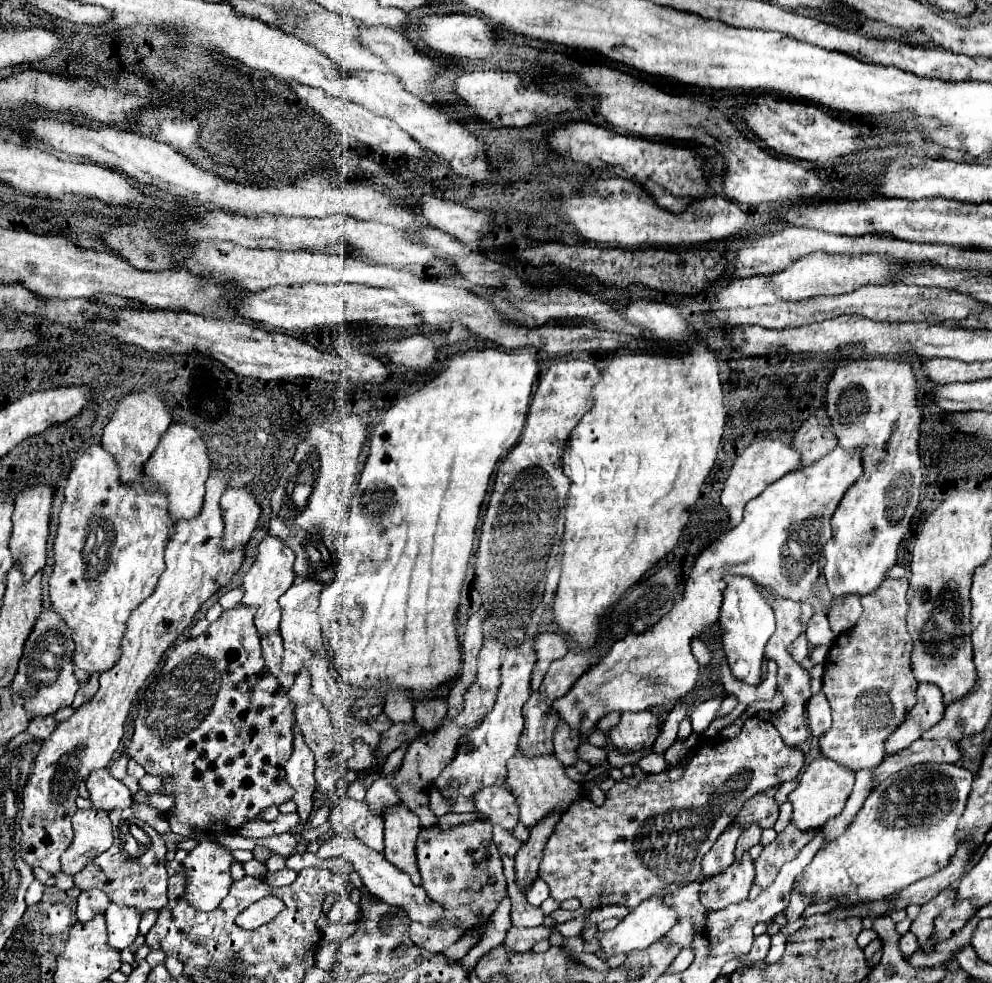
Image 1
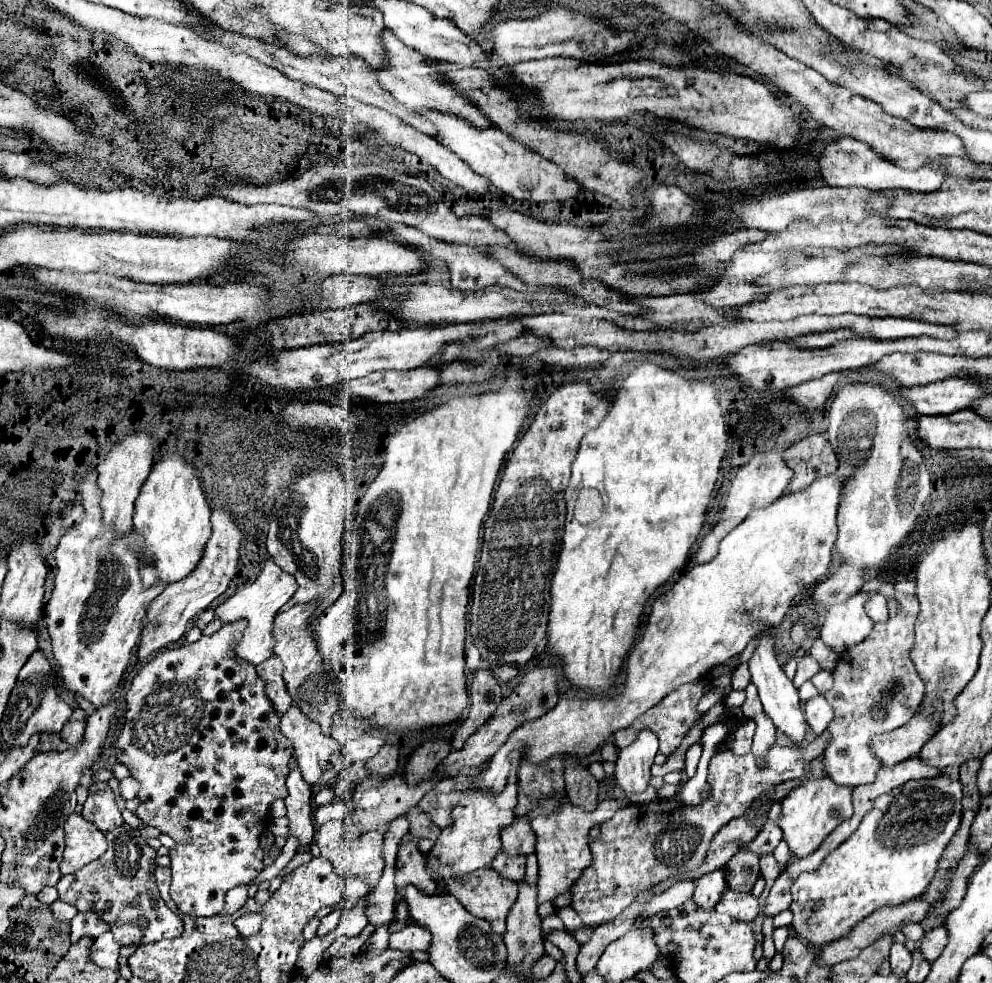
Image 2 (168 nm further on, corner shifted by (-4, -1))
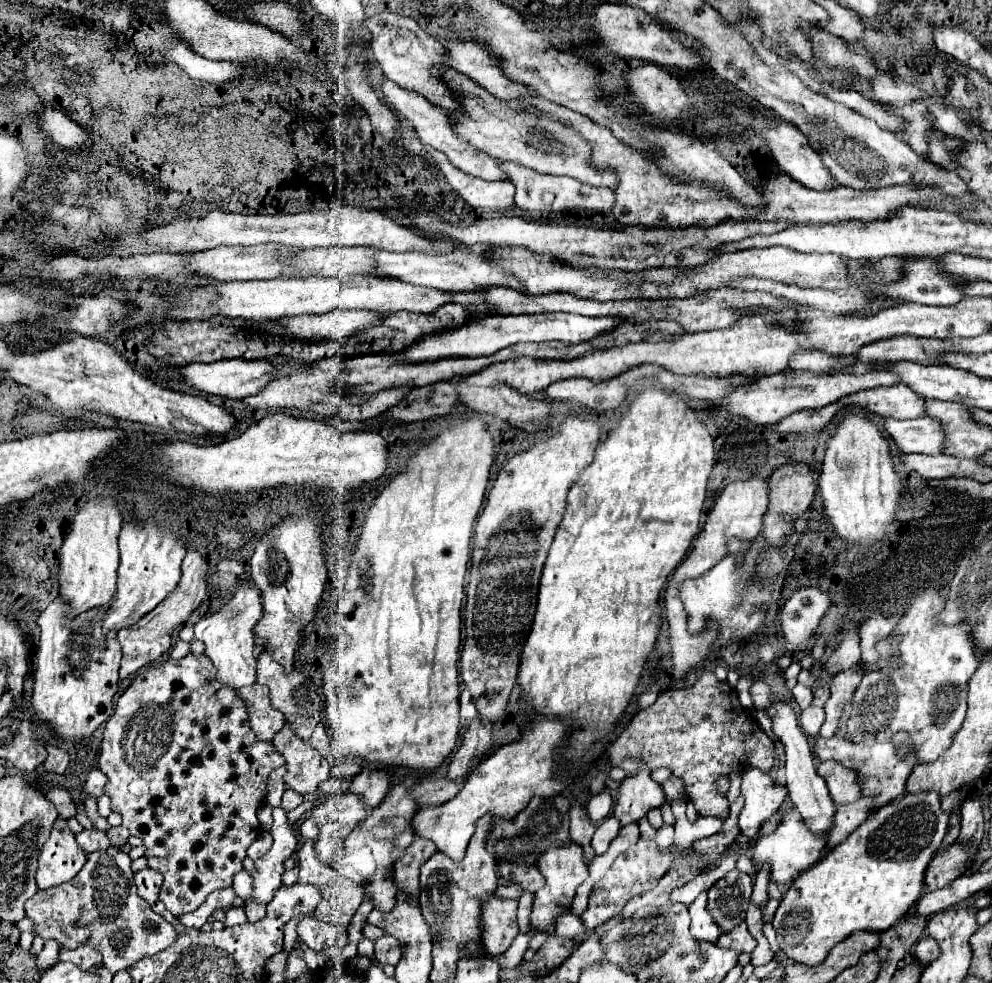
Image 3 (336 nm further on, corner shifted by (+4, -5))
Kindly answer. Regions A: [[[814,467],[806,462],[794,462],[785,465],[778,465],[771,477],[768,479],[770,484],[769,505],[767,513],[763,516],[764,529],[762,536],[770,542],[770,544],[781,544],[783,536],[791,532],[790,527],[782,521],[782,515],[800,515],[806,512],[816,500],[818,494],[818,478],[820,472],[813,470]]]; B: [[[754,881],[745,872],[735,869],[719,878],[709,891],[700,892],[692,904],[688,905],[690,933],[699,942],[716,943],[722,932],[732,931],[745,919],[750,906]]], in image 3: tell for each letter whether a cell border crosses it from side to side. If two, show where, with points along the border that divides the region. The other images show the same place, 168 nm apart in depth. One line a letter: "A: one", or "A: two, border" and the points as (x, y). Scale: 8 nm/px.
A: one
B: two, border (707, 891), (706, 907), (712, 920), (722, 931)

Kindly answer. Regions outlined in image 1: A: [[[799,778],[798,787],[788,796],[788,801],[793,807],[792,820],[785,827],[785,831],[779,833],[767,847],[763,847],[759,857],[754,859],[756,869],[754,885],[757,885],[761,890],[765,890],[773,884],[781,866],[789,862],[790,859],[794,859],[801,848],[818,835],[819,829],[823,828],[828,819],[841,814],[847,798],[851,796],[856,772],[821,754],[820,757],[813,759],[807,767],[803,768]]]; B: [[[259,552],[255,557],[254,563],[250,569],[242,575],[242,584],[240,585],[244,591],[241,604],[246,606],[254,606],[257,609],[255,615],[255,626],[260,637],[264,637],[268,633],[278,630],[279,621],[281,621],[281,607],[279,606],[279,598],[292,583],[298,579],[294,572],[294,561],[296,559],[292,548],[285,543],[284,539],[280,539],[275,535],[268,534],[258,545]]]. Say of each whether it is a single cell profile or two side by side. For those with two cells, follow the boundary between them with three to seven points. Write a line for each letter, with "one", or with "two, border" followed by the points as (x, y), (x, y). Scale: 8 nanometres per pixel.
A: two, border (792, 820), (802, 830), (814, 827), (818, 829)
B: one

